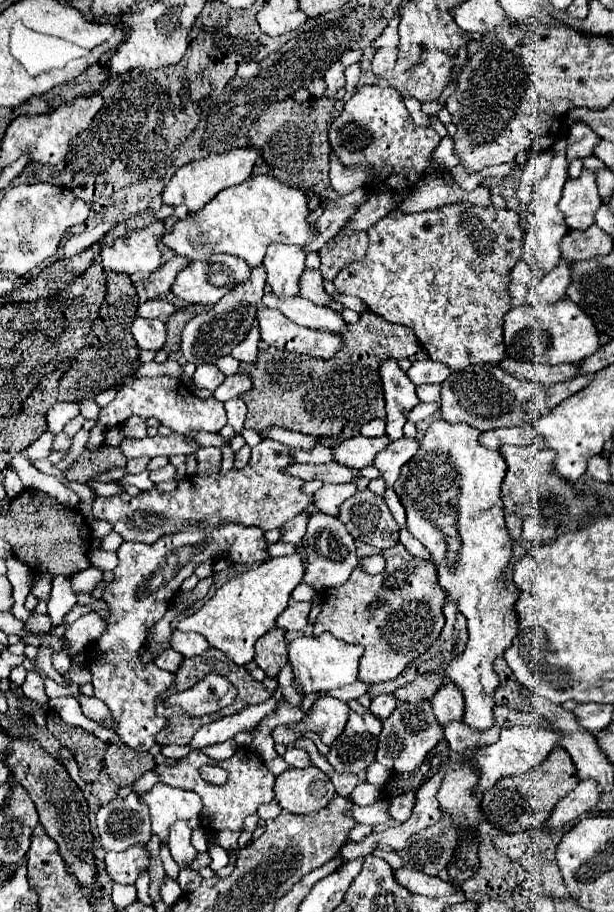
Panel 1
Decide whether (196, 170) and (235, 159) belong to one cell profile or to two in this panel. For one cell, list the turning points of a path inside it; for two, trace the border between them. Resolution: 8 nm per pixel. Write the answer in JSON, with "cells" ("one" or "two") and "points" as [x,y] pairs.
{"cells":"one","points":[[215,164]]}

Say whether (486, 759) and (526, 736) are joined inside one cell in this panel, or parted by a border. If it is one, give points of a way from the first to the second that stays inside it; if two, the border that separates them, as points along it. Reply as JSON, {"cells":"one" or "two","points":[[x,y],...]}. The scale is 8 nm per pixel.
{"cells":"one","points":[[490,760],[497,753]]}

